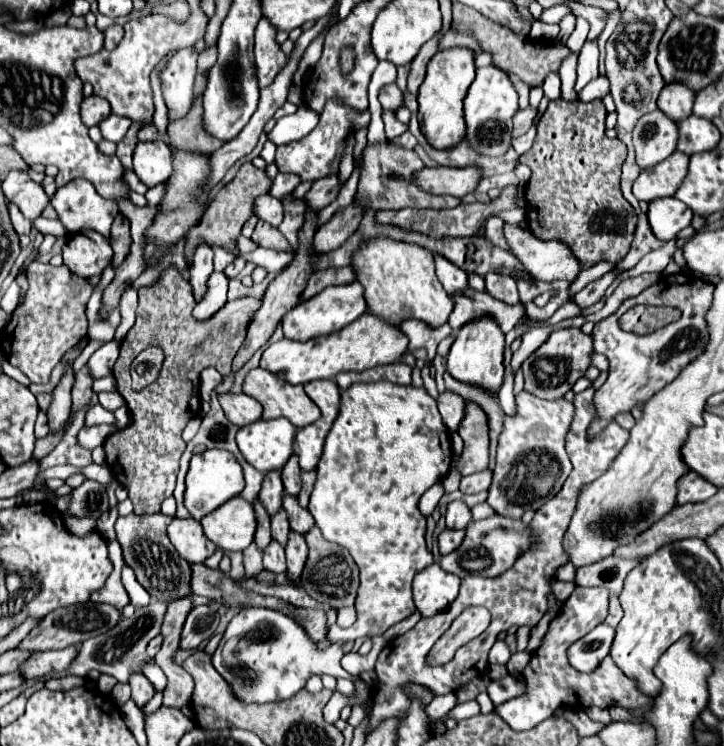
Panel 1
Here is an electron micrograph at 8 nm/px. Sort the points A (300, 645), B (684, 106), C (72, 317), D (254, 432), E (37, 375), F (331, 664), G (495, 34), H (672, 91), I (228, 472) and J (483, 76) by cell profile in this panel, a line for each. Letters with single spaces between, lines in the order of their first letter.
A F
B H
C E
D
G
I
J

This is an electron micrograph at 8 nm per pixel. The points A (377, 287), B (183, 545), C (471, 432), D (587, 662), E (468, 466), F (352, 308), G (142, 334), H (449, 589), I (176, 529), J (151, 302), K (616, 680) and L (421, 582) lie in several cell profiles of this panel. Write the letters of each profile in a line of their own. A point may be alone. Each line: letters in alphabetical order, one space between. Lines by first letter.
A
B I
C E
D
F
G J
H L
K

